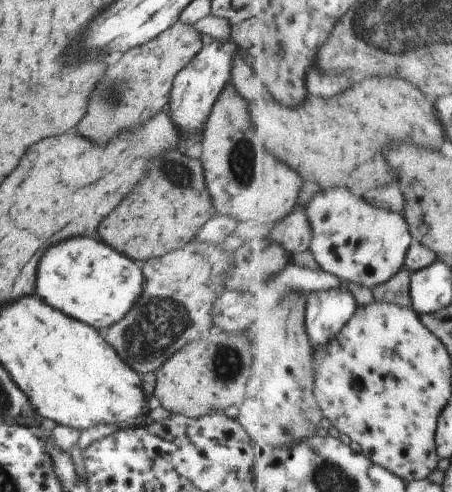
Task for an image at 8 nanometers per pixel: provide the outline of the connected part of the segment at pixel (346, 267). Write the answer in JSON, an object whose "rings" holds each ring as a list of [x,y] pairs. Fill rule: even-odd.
{"rings":[[[343,187],[322,190],[303,208],[313,224],[315,238],[310,250],[314,258],[345,283],[355,282],[373,289],[406,268],[414,234],[402,213],[379,208]]]}

